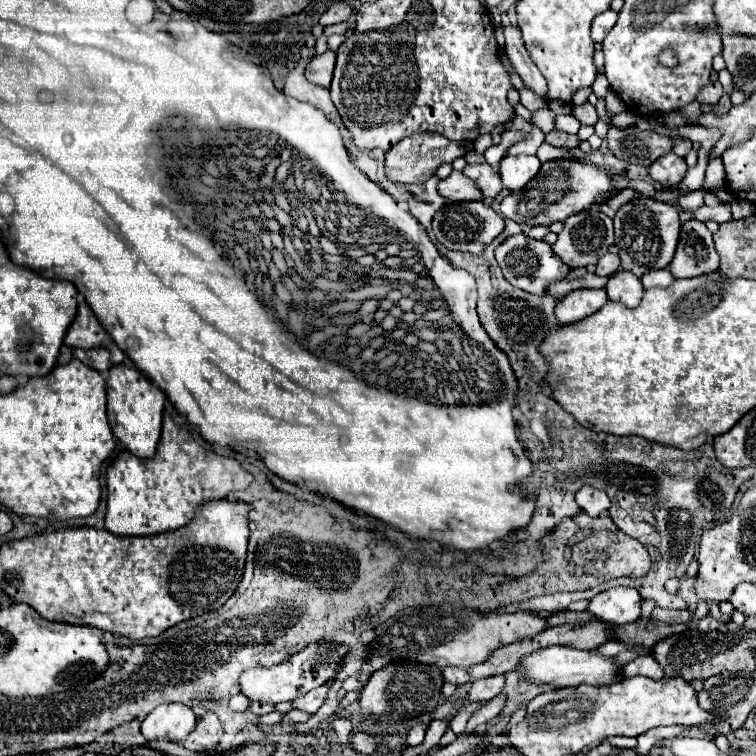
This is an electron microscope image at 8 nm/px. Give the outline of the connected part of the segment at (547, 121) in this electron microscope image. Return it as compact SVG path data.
M542 108L542 110L534 112L534 116L532 116L530 122L536 124L546 134L546 132L550 132L554 128L554 112L550 108Z

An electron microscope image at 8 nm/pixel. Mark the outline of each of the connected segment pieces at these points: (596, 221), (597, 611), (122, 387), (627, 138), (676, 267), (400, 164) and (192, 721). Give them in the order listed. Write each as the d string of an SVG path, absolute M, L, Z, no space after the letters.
M600 210L580 212L564 220L564 230L558 234L554 252L570 268L596 264L600 256L614 244L612 220Z
M616 586L598 596L594 596L588 604L588 612L602 622L608 624L628 624L640 618L640 594L634 588Z
M124 364L112 366L106 380L108 388L108 422L112 426L114 436L138 458L152 458L156 454L156 446L160 440L162 428L162 412L166 396L164 392L152 384L142 372L136 368L126 368Z
M610 126L606 142L614 156L640 166L650 166L654 160L672 150L672 140L668 136L654 130L640 130L638 126Z
M692 218L682 224L678 250L668 268L674 278L692 278L718 270L718 252L704 222Z
M418 132L400 140L390 152L386 152L386 176L396 184L424 184L432 174L436 174L440 164L452 164L456 158L472 150L472 142L456 142L436 132Z
M160 704L142 720L142 736L152 740L184 740L196 728L196 716L186 704Z

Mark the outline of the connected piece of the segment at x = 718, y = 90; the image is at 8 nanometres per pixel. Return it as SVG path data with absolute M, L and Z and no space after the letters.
M708 82L706 88L702 88L702 90L698 92L696 100L698 100L700 104L704 104L704 102L706 102L706 104L716 104L716 102L720 100L722 92L724 92L724 88L722 88L720 82Z

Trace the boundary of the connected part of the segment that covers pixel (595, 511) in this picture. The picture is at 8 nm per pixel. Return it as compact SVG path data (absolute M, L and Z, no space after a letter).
M582 486L574 498L576 498L576 504L590 516L600 516L604 510L610 508L608 494L594 486Z

